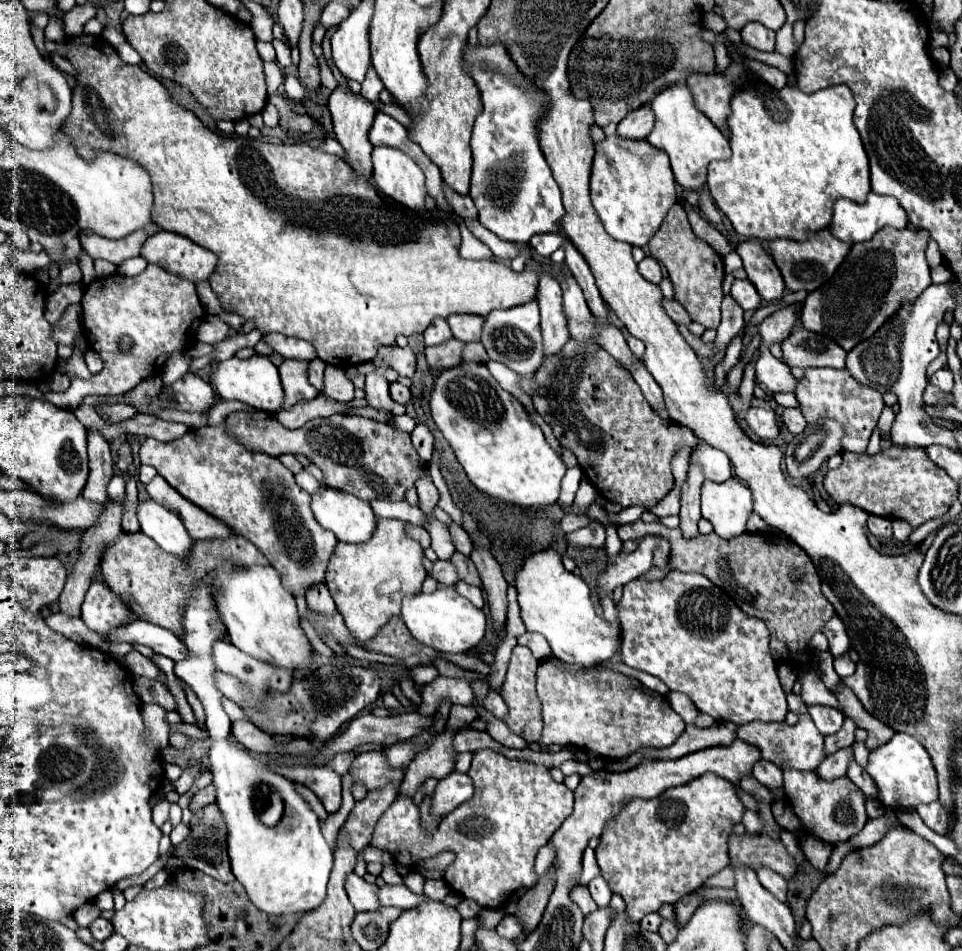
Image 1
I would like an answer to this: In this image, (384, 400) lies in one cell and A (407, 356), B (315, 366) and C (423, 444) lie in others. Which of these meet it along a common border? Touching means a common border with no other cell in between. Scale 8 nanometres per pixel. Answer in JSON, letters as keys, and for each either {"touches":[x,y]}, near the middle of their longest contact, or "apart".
{"A":{"touches":[387,360]},"B":"apart","C":"apart"}

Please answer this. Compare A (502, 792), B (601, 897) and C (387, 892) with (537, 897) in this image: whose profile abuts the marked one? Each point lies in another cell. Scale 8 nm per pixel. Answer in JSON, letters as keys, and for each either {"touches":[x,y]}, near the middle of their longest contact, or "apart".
{"A":{"touches":[535,884]},"B":"apart","C":"apart"}

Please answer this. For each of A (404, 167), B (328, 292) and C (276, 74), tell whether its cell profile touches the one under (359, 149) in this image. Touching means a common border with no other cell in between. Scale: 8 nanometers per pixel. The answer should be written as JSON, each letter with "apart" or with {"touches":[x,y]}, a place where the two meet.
{"A":{"touches":[372,163]},"B":{"touches":[356,171]},"C":"apart"}

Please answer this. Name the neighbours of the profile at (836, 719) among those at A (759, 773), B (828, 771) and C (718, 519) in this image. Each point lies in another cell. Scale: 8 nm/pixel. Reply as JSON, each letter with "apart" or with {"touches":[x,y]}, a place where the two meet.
{"A":"apart","B":"apart","C":"apart"}

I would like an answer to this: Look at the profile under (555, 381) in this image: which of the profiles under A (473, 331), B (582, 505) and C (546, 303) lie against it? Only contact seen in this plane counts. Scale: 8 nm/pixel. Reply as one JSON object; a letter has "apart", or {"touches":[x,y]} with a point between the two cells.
{"A":"apart","B":{"touches":[593,487]},"C":{"touches":[557,353]}}

